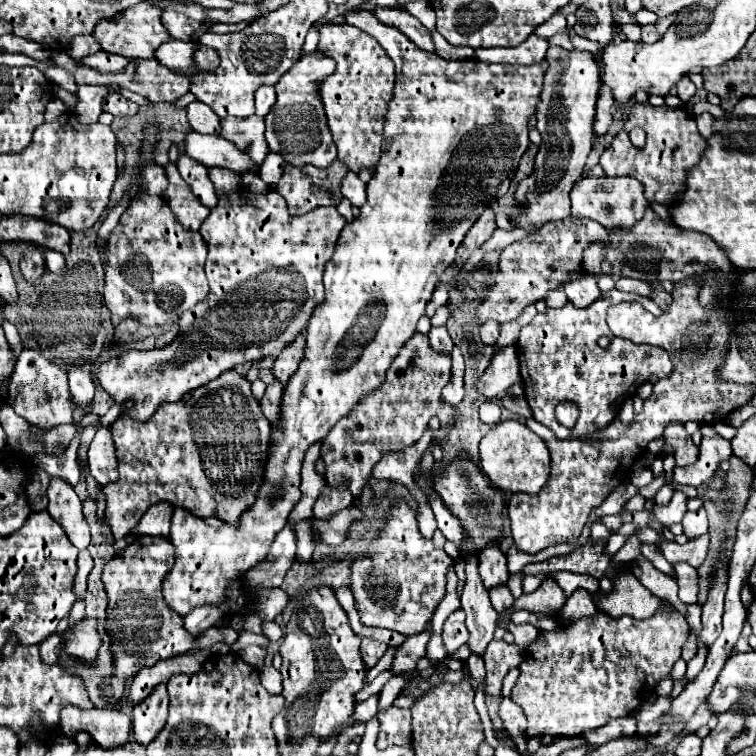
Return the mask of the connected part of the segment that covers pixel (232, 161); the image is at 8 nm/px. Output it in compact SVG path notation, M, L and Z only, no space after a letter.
M195 130L185 132L183 138L185 154L191 156L197 162L203 162L203 166L223 166L233 172L245 172L245 170L257 170L257 166L247 158L247 154L239 152L237 146L233 146L229 140L221 136L205 136L195 134Z

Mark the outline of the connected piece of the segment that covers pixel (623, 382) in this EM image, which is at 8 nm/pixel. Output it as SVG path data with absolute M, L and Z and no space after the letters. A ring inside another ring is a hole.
M613 290L613 296L603 294L591 306L581 310L571 306L571 302L567 302L563 308L547 308L543 314L537 314L531 324L521 328L517 356L521 362L525 398L533 410L533 418L551 428L557 438L569 438L571 434L583 436L593 434L595 430L603 430L603 426L609 426L611 420L617 418L623 402L631 398L641 384L649 382L653 374L669 378L673 370L673 362L663 348L635 344L611 334L605 322L605 312L611 304L619 302L639 302L651 314L661 314L661 308L651 298ZM601 336L611 340L607 348L597 344ZM577 386L581 386L579 392ZM561 400L573 400L579 404L579 420L573 428L565 428L553 418L555 404Z

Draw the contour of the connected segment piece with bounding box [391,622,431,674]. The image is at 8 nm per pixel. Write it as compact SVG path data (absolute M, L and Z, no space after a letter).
M431 622L427 624L427 630L415 634L415 636L409 636L409 638L403 642L403 646L401 646L401 648L397 650L397 654L395 654L395 660L393 660L391 670L393 670L395 674L415 670L417 660L427 654L427 642L429 642L429 638L431 638Z

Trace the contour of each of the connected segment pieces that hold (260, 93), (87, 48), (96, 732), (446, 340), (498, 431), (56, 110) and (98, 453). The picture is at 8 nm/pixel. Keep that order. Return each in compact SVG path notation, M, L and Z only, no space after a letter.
M259 86L255 90L255 114L265 116L273 104L275 104L275 88L273 86Z
M89 34L89 36L75 36L67 48L67 54L73 58L85 58L91 56L95 52L99 52L101 46L97 44L97 40Z
M67 706L61 714L59 726L63 734L78 734L78 730L87 730L99 748L115 750L115 746L127 744L131 720L126 714L109 708L95 707L83 711Z
M435 326L431 328L429 332L429 342L435 350L441 350L441 352L451 352L453 350L453 340L451 340L451 334L447 332L447 326Z
M505 420L495 424L479 444L479 460L481 470L491 480L491 484L509 494L515 492L537 494L545 486L551 466L545 442L519 420Z
M59 99L50 101L44 113L45 122L53 122L67 111L66 106Z
M99 428L91 446L89 446L89 468L91 476L101 484L115 482L119 478L117 472L117 458L115 458L115 444L111 442L111 430Z

